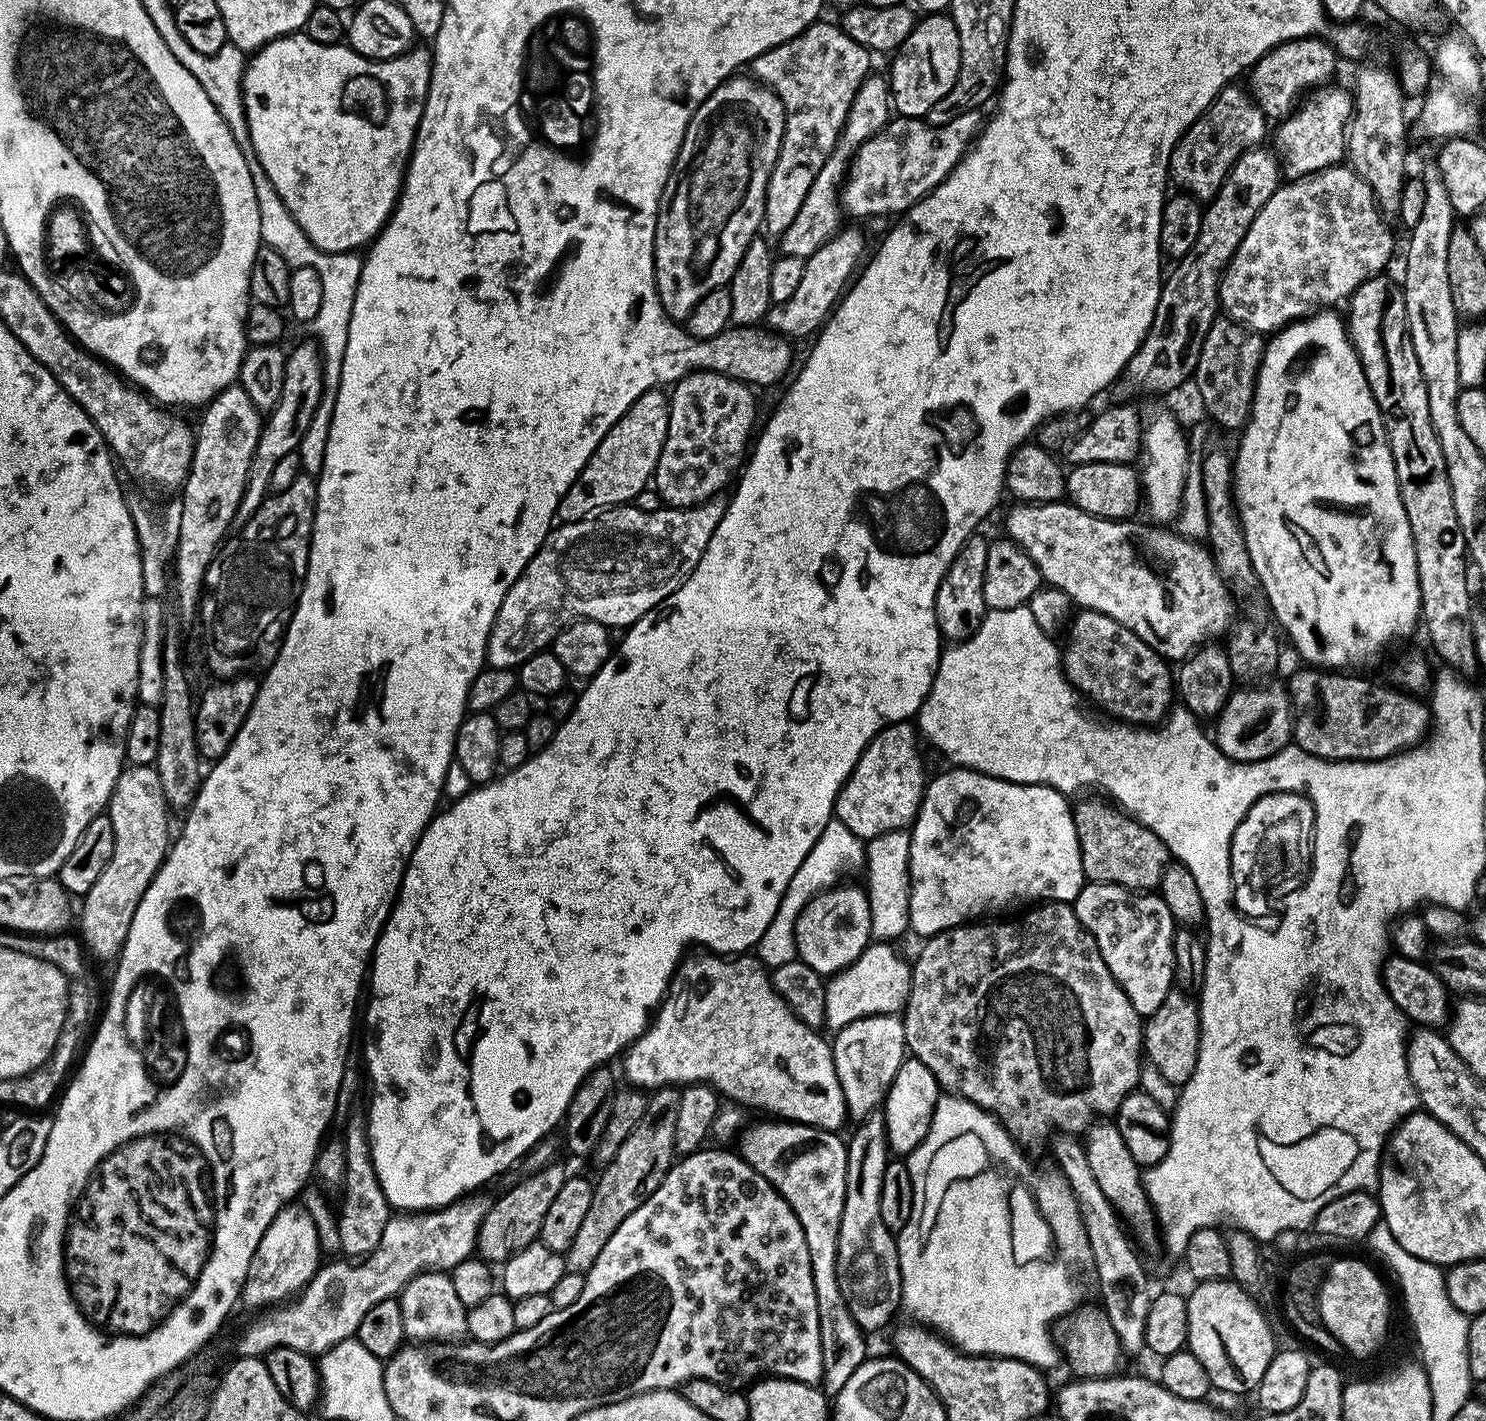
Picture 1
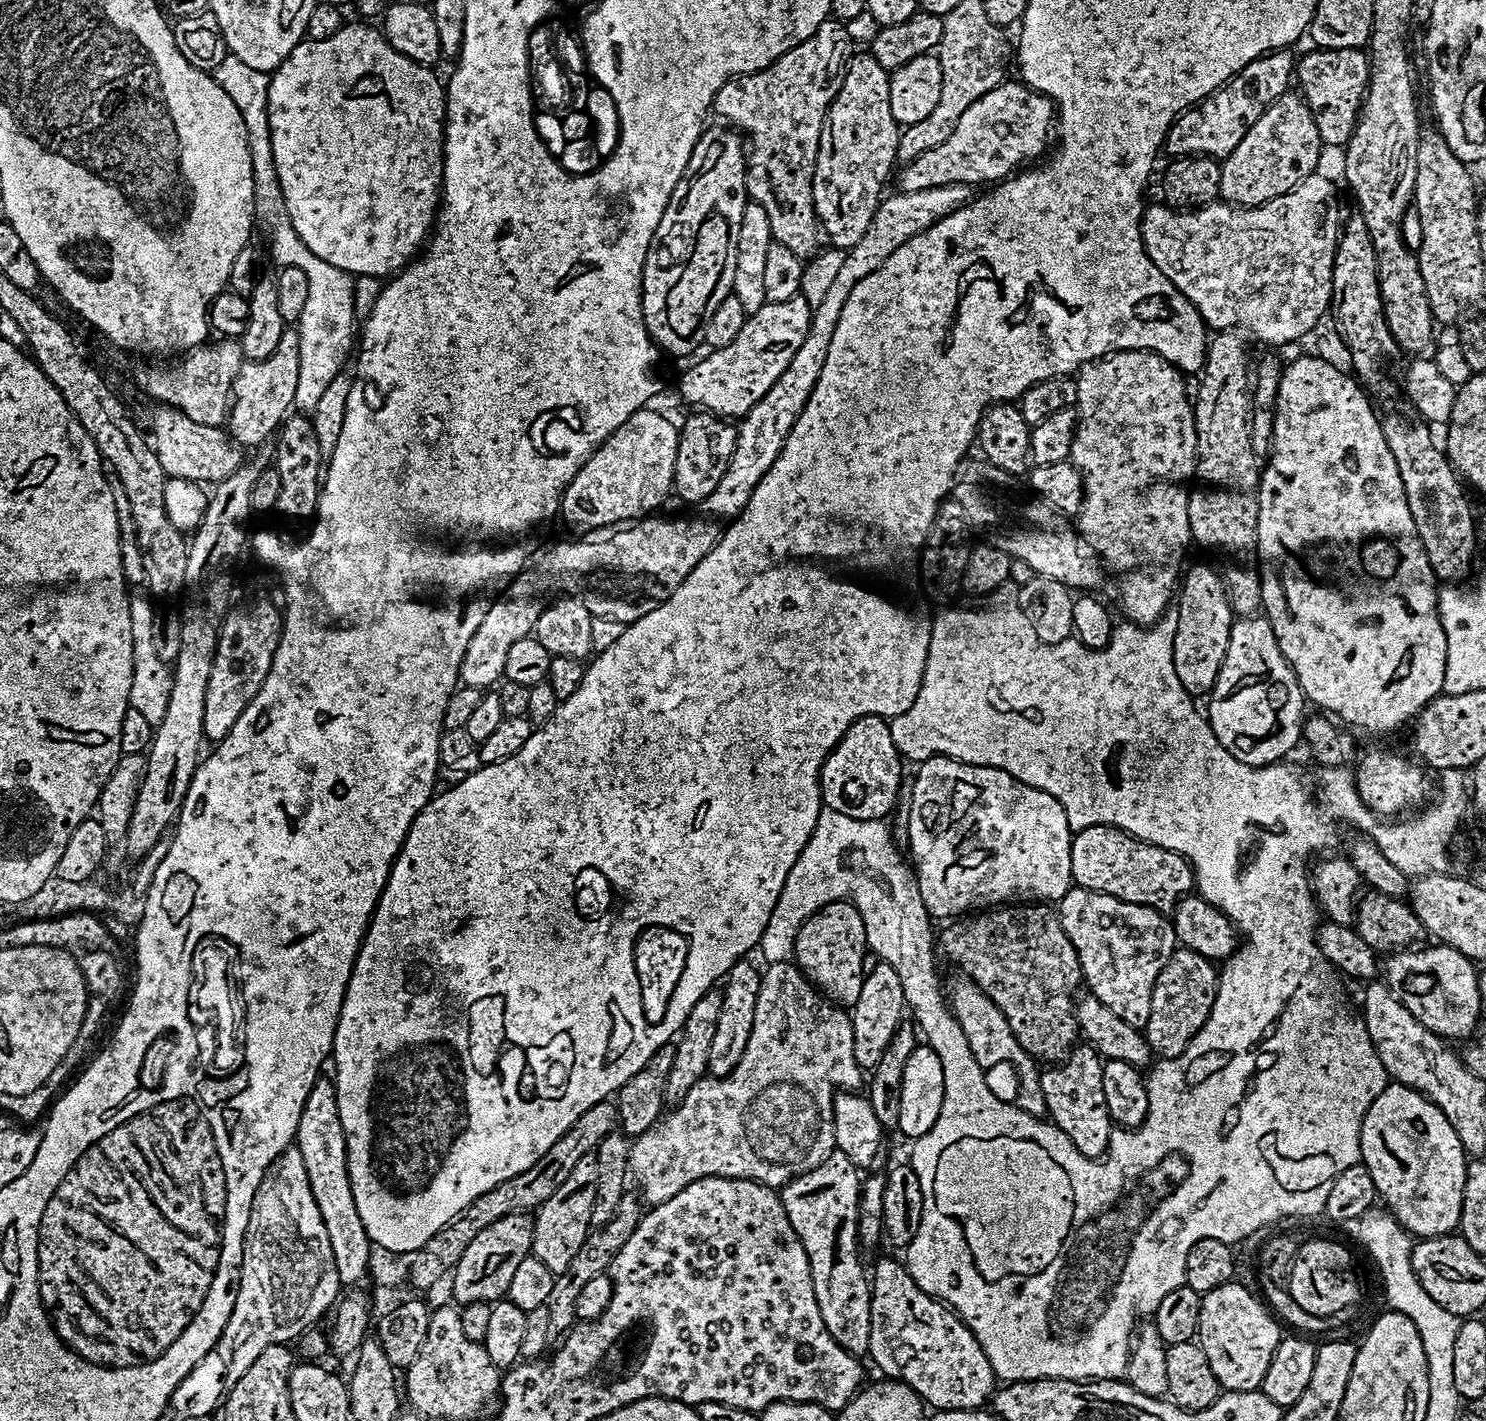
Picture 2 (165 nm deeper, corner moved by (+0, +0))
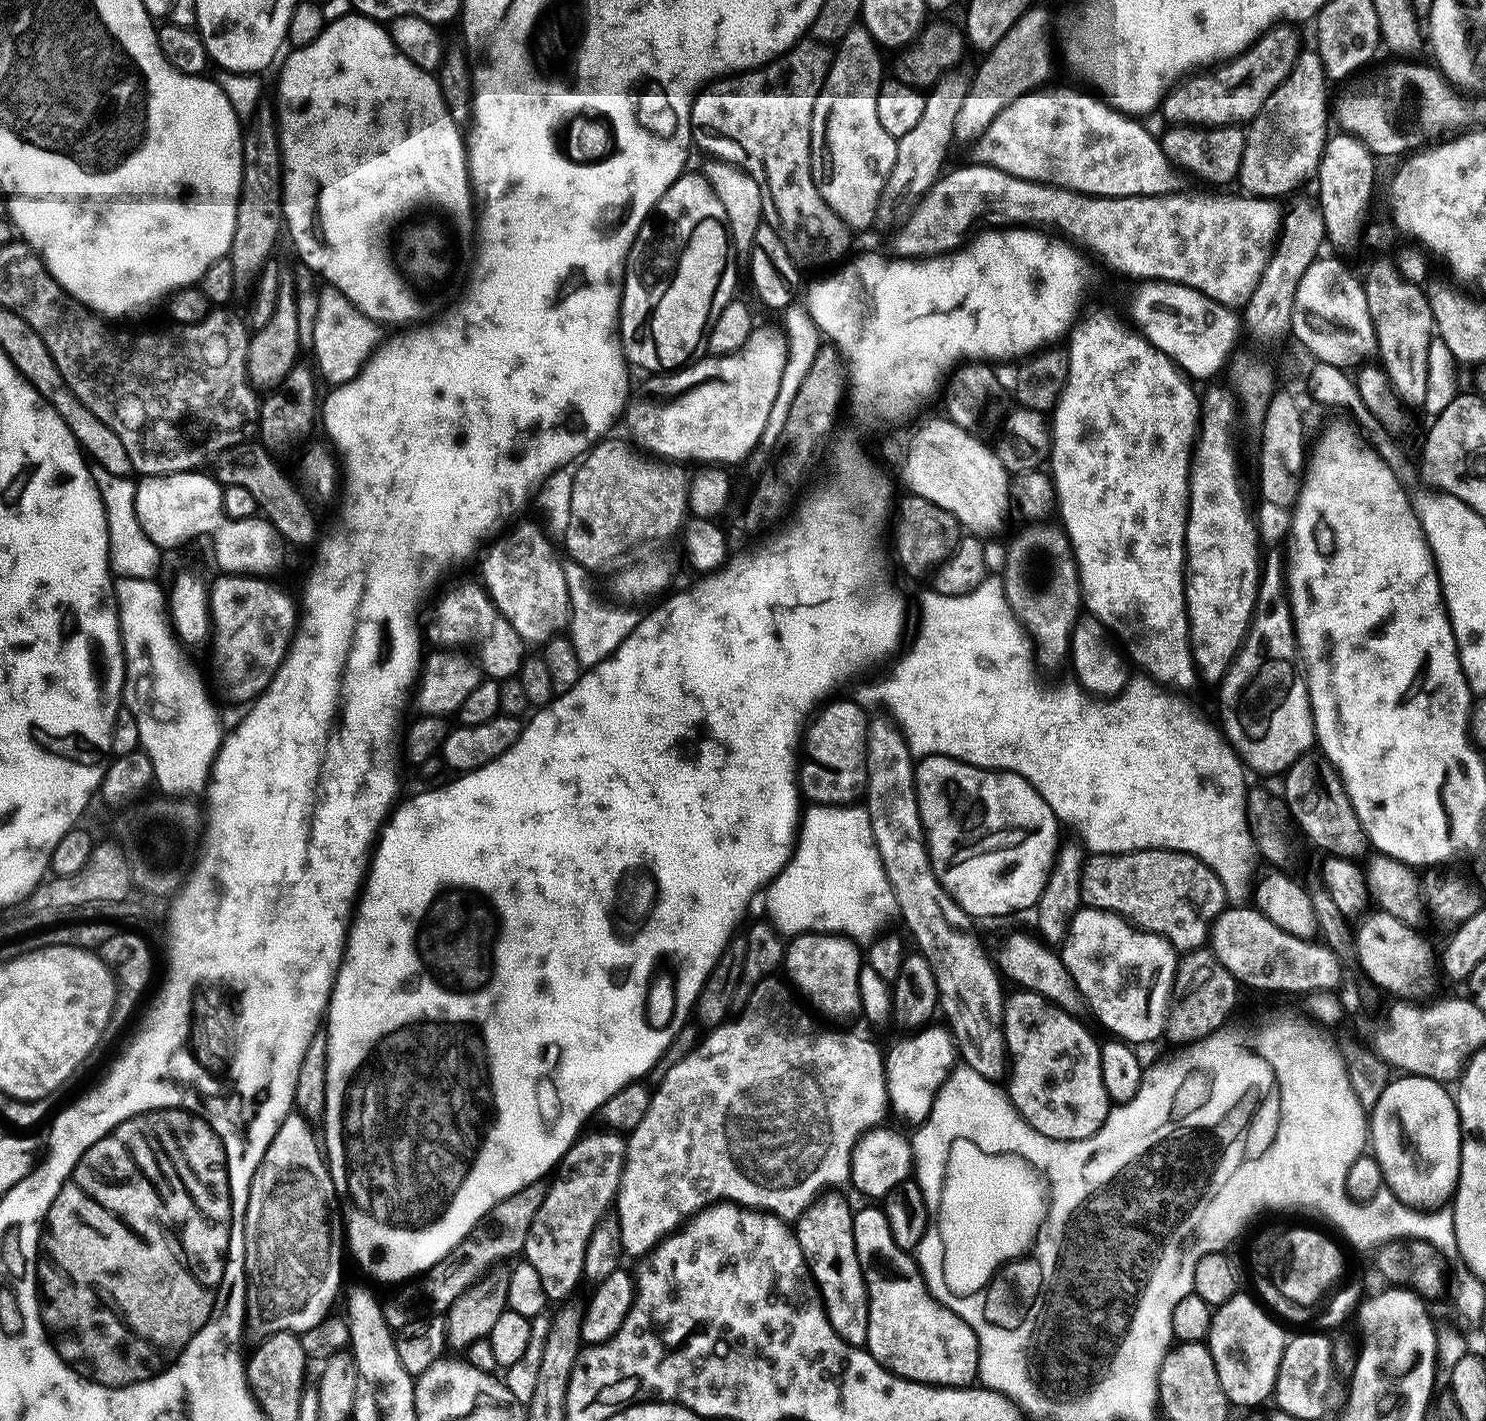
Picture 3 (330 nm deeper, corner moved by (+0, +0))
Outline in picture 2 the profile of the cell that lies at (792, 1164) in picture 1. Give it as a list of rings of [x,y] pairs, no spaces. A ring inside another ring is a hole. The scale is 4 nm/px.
[[[833,1150],[814,1170],[795,1176],[779,1189],[778,1195],[806,1250],[814,1294],[826,1330],[846,1351],[860,1358],[870,1342],[872,1290],[866,1268],[860,1265],[856,1218],[860,1211],[861,1173],[854,1162]]]

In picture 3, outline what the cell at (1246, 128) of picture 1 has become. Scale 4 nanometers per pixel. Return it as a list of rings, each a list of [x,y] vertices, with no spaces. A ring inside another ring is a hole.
[[[1273,26],[1239,56],[1233,56],[1215,70],[1193,75],[1173,87],[1162,100],[1164,116],[1169,120],[1167,123],[1205,128],[1247,125],[1262,110],[1266,98],[1282,86],[1301,54],[1300,36],[1292,28],[1295,27]]]

